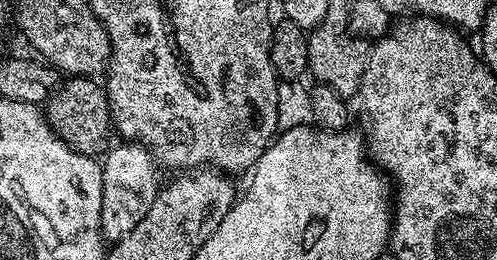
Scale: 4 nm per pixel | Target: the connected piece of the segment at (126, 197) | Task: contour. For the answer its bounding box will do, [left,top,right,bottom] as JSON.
[100,143,160,243]

